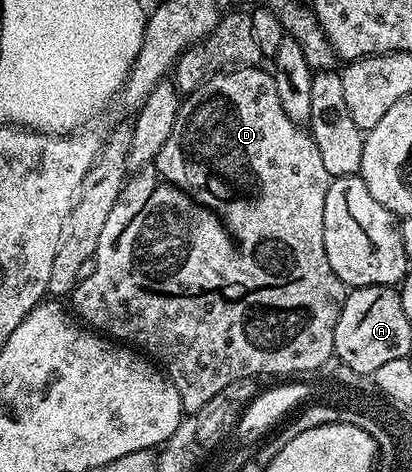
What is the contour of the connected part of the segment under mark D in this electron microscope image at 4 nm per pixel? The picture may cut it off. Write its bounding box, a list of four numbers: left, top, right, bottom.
[71,66,347,413]

